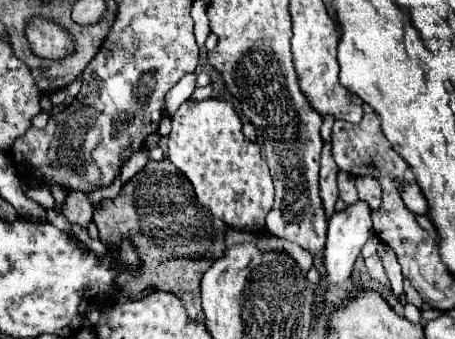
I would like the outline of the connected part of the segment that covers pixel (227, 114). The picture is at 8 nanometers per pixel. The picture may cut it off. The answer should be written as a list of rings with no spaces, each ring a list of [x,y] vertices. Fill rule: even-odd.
[[[203,99],[203,101],[185,101],[175,115],[171,117],[173,129],[167,135],[167,157],[175,167],[179,167],[187,179],[191,181],[199,203],[203,203],[217,219],[227,225],[235,225],[241,231],[259,231],[265,227],[265,217],[273,207],[273,181],[269,175],[269,167],[259,153],[259,145],[249,141],[241,127],[241,117],[237,115],[231,101],[225,99]]]

